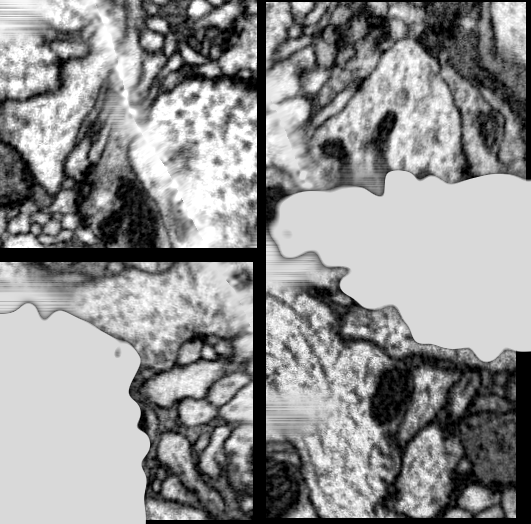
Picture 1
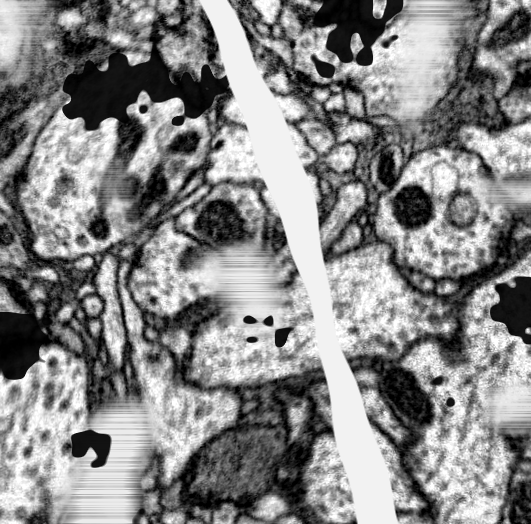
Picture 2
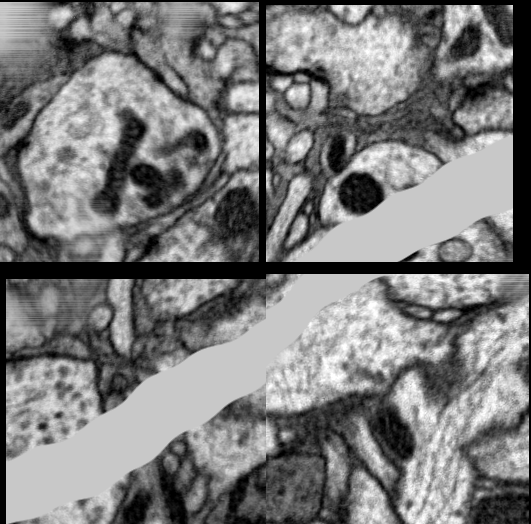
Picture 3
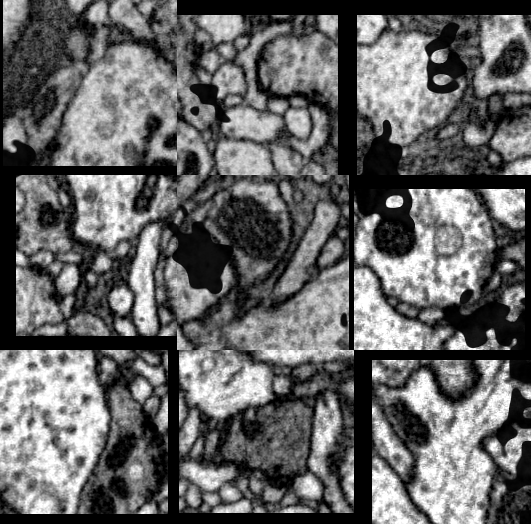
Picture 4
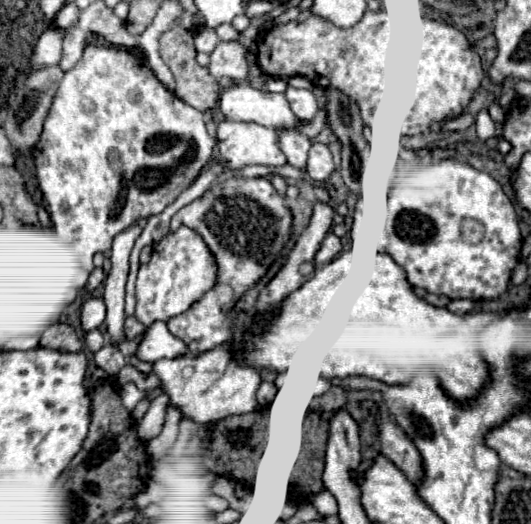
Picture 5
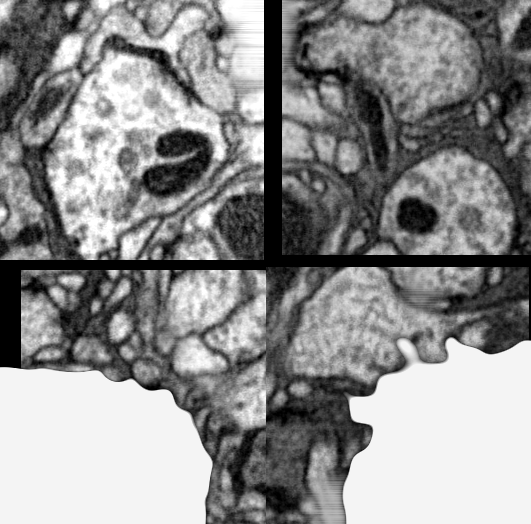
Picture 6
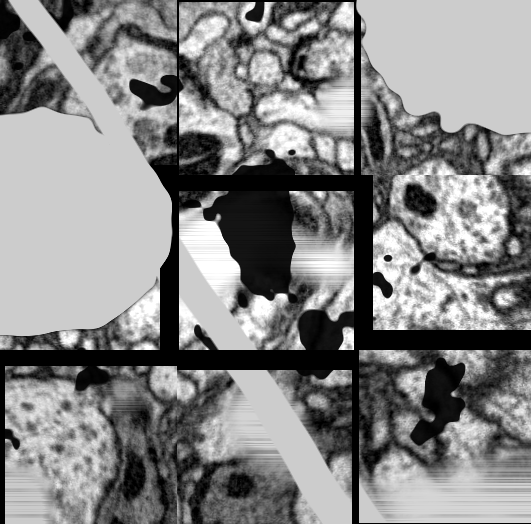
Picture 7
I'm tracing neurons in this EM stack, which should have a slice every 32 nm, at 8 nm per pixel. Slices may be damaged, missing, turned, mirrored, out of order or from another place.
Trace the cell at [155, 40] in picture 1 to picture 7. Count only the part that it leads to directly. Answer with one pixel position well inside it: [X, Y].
[69, 334]

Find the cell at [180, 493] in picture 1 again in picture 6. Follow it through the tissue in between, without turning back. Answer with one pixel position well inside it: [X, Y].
[354, 243]

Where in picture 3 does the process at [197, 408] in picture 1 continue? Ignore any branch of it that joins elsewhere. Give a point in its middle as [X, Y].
[301, 143]

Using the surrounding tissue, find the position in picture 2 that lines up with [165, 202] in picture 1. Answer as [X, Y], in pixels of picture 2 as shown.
[55, 514]

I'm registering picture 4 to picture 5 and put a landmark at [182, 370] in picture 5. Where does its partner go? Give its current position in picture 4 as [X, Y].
[202, 364]

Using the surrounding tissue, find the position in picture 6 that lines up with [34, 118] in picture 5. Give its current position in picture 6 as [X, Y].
[49, 120]

